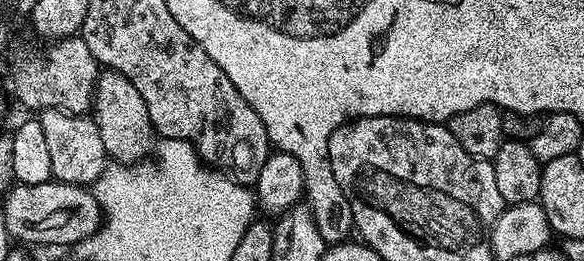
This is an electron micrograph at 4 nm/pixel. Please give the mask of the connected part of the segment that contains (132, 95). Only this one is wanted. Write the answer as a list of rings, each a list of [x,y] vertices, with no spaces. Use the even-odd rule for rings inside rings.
[[[109,70],[100,74],[95,87],[93,118],[101,133],[101,145],[105,145],[108,156],[114,162],[130,165],[146,160],[152,154],[157,132],[151,126],[149,108],[145,105],[145,97],[141,97],[141,93],[123,74]]]

